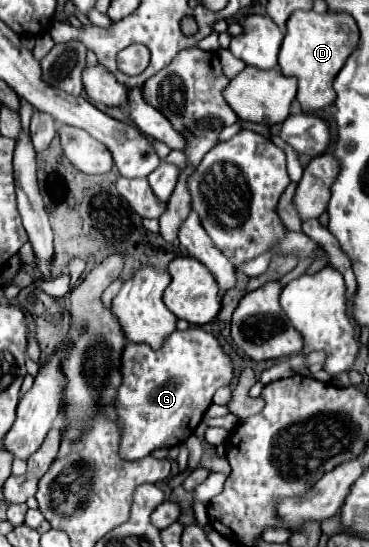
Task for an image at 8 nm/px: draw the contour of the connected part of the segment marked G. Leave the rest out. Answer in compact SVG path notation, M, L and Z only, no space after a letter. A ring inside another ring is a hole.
M191 325L185 331L173 331L171 335L167 335L157 351L153 351L145 343L127 343L127 349L123 353L121 373L123 373L123 383L117 395L117 415L121 423L119 455L123 459L133 461L153 453L155 449L175 447L183 443L187 437L191 437L197 425L201 423L207 407L211 405L215 391L231 383L233 365L211 333Z

